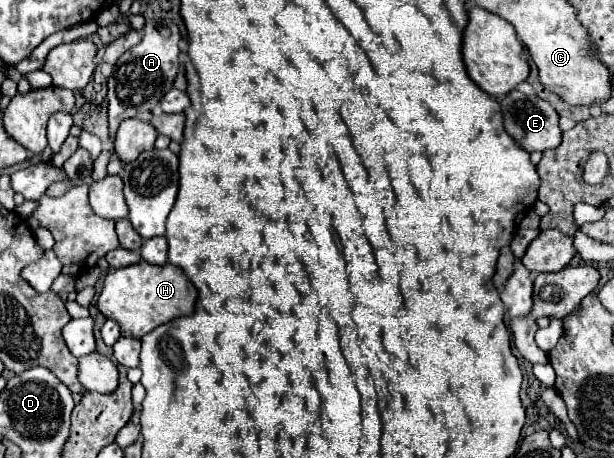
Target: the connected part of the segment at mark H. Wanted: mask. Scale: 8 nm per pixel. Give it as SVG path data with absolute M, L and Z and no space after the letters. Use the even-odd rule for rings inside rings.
M165 236L143 240L141 258L135 266L123 266L117 270L109 270L105 274L105 286L97 300L97 308L105 318L117 320L123 336L143 338L153 328L181 316L189 316L197 302L197 290L185 276L185 272L167 262L167 240ZM159 264L159 266L155 266ZM163 264L163 266L161 266Z

